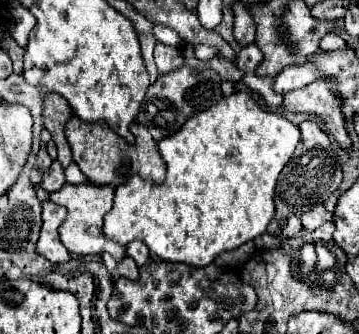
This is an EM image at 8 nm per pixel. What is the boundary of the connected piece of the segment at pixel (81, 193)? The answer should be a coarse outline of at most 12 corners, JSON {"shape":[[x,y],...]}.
{"shape":[[65,184],[49,200],[69,210],[59,238],[73,256],[117,262],[125,246],[103,236],[113,188]]}

